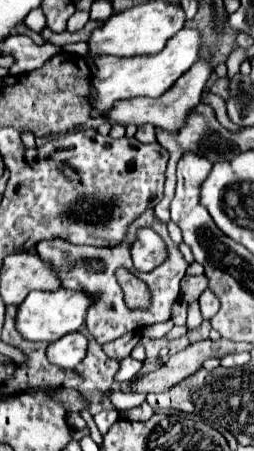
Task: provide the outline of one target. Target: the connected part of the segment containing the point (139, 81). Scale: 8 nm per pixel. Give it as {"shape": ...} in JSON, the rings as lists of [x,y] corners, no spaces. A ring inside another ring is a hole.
{"shape":[[[183,28],[177,32],[175,38],[167,42],[167,48],[163,48],[157,54],[151,56],[131,56],[131,58],[117,58],[117,56],[105,55],[95,61],[97,76],[95,76],[95,88],[97,98],[91,98],[91,106],[97,108],[101,114],[111,108],[117,100],[135,98],[135,96],[147,96],[157,98],[165,90],[169,90],[175,80],[185,74],[197,60],[199,60],[199,48],[201,48],[201,36],[197,28]]]}

